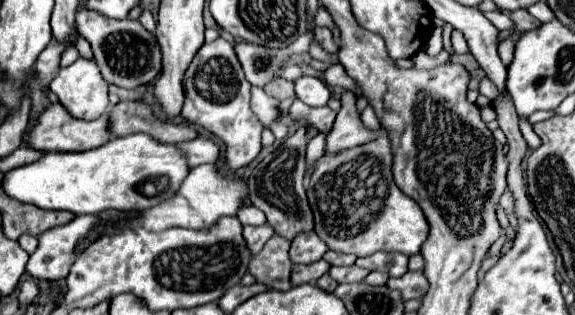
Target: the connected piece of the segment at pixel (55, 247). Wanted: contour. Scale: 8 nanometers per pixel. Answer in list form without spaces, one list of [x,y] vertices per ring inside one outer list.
[[[76,216],[70,224],[52,228],[38,236],[40,246],[26,264],[26,270],[40,280],[66,278],[76,260],[76,244],[98,224],[96,216]]]

